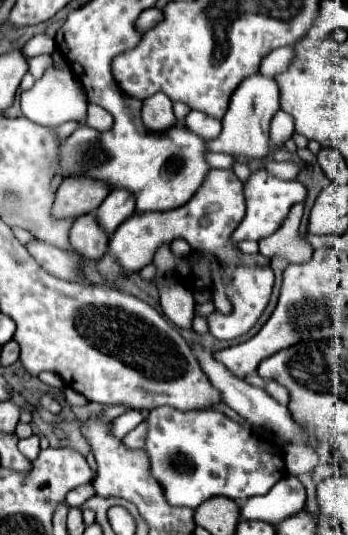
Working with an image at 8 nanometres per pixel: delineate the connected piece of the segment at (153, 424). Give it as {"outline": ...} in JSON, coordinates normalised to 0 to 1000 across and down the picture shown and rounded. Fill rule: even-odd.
{"outline":[[[454,761],[425,772],[420,794],[414,843],[431,858],[431,888],[460,903],[477,936],[500,948],[563,951],[609,929],[690,936],[764,925],[822,888],[799,832],[787,836],[632,768],[523,772],[494,761]]]}

